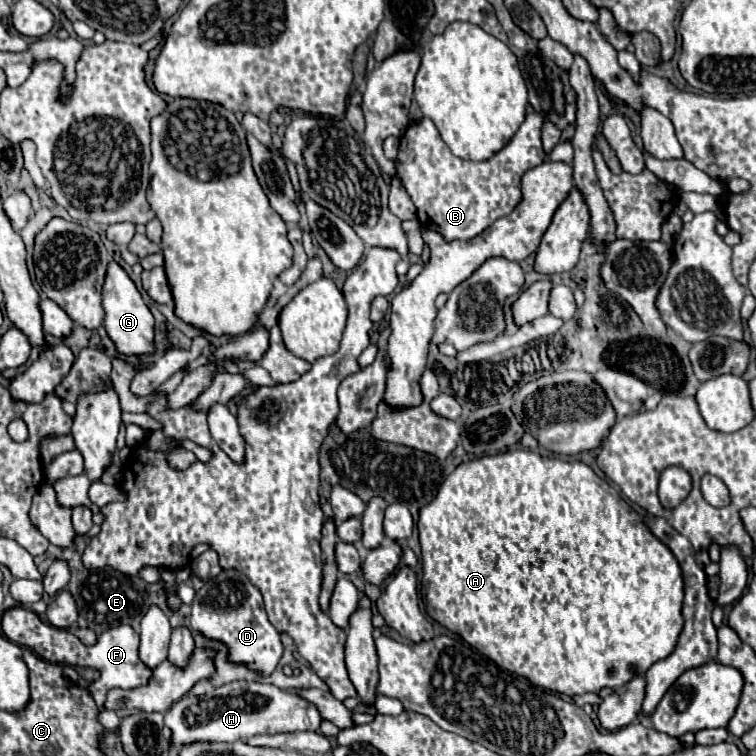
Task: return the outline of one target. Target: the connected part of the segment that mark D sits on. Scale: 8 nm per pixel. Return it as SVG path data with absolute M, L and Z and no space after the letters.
M236 569L222 571L220 575L204 581L204 585L196 591L192 601L190 629L202 633L206 639L224 643L228 647L230 663L246 665L262 677L268 677L276 669L284 651L280 633L266 617L260 591Z

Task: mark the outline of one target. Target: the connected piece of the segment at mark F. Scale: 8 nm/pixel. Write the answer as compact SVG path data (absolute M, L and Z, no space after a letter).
M12 607L4 613L2 617L2 631L4 635L22 645L22 647L28 647L32 651L36 651L40 657L48 659L48 661L54 661L54 663L68 663L72 667L92 667L92 669L98 669L100 671L100 679L90 684L88 691L94 701L98 703L98 707L102 707L102 703L106 701L106 693L114 687L120 687L120 689L136 689L140 685L146 685L148 679L152 677L152 669L148 669L140 657L138 657L138 645L140 645L140 637L138 633L130 627L120 623L102 633L98 637L98 643L92 645L92 647L86 647L76 635L72 635L68 629L58 629L50 623L44 623L40 621L40 617L30 611L30 609L24 609L24 607Z

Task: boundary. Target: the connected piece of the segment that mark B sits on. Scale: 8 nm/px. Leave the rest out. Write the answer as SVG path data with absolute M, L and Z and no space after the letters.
M532 111L512 141L488 161L464 161L452 155L432 119L412 123L400 139L396 173L418 209L418 221L426 229L440 231L446 239L474 239L496 219L514 211L522 201L522 175L546 159L540 143L542 115Z

